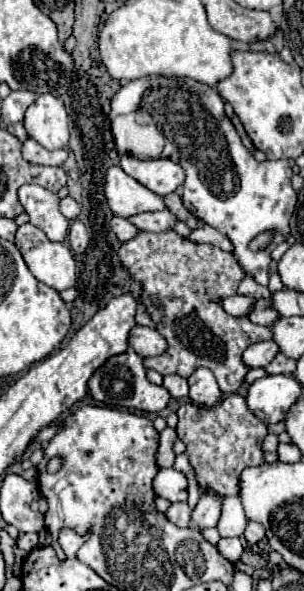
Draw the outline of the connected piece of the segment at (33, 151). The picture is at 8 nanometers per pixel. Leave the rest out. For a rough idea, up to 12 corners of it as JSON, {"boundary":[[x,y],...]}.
{"boundary":[[33,138],[23,142],[23,158],[39,166],[63,166],[67,150],[45,150]]}

